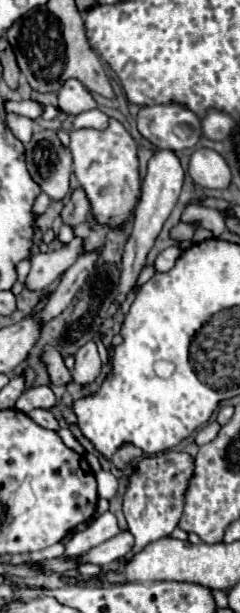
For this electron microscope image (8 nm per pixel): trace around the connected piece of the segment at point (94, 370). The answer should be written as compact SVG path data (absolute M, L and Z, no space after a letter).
M86 342L76 352L76 366L72 370L76 384L90 384L94 382L102 372L102 362L96 350L96 342Z

